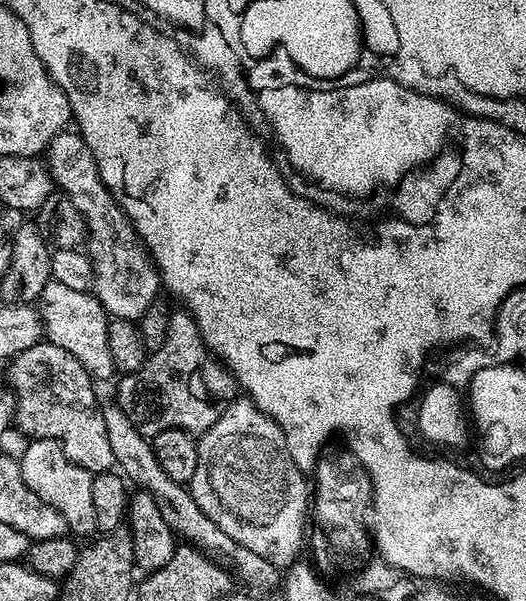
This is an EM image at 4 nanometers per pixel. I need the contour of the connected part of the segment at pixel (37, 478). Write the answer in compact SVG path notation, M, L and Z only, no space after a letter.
M32 439L26 453L18 462L22 481L39 499L46 501L46 505L50 505L62 515L62 521L66 521L73 536L92 537L97 534L92 493L93 472L70 461L64 453L64 448L55 439Z

